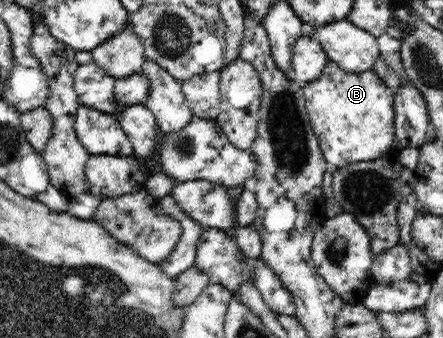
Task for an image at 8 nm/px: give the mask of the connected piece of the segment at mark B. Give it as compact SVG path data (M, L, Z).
M327 60L325 70L316 81L302 84L305 106L312 125L312 132L325 158L334 169L345 169L348 165L361 161L375 160L385 153L389 153L395 137L395 92L383 84L383 81L373 72L347 73L339 68L335 62Z

